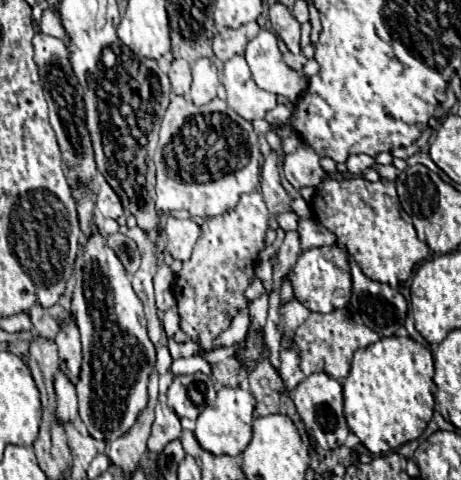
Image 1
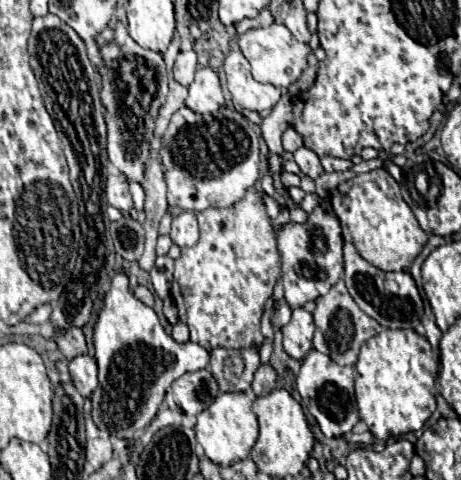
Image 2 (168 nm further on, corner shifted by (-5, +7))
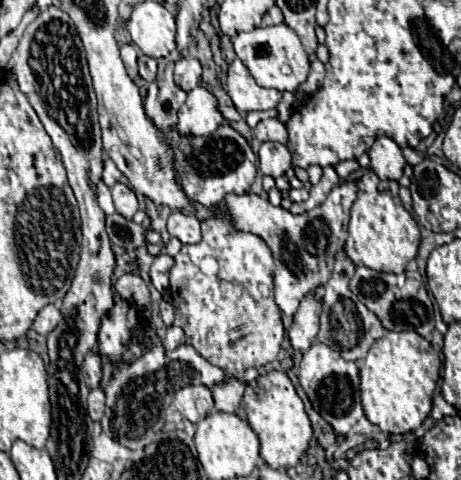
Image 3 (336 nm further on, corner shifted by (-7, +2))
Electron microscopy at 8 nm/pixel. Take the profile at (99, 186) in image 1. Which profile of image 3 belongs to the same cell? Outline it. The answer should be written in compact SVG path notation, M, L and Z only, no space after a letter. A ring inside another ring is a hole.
M115 183L111 187L111 195L113 195L113 203L117 207L117 211L125 217L125 219L131 219L135 213L137 213L137 197L135 193L123 185L123 183Z

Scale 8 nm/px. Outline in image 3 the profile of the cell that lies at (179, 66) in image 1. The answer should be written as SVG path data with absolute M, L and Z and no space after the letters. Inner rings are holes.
M185 57L175 63L175 83L183 91L191 91L199 85L201 79L201 63L193 57Z

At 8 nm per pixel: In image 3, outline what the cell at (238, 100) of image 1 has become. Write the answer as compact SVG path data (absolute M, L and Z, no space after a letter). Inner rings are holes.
M235 59L229 65L227 77L227 93L235 103L237 111L269 111L275 109L281 101L281 93L277 89L263 89L255 83L249 69L243 65L241 59Z

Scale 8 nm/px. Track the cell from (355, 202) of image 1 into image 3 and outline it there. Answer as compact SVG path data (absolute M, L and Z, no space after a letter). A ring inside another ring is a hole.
M367 171L357 181L357 199L351 207L349 237L345 243L345 253L355 265L365 265L383 273L405 273L405 267L415 259L421 243L421 229L411 213L403 207L399 199L399 183L383 181L373 171Z

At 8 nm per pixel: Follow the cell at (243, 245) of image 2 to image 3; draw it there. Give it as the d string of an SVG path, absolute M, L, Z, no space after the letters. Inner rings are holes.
M229 215L209 217L201 221L203 239L197 245L183 245L175 255L175 265L171 269L171 297L175 309L175 323L185 331L187 343L193 345L209 363L221 367L227 375L239 377L249 367L263 367L271 363L283 341L283 323L279 307L273 299L273 275L275 261L271 257L271 249L261 237L253 233L237 231L233 219ZM201 261L217 261L217 275L205 275L199 269Z

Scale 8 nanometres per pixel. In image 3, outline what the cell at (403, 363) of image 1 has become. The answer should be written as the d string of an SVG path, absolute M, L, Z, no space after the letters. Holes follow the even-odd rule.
M389 331L385 337L375 341L367 357L359 361L365 417L389 435L403 435L419 429L431 413L431 399L439 379L439 369L439 355L427 339L415 331Z

